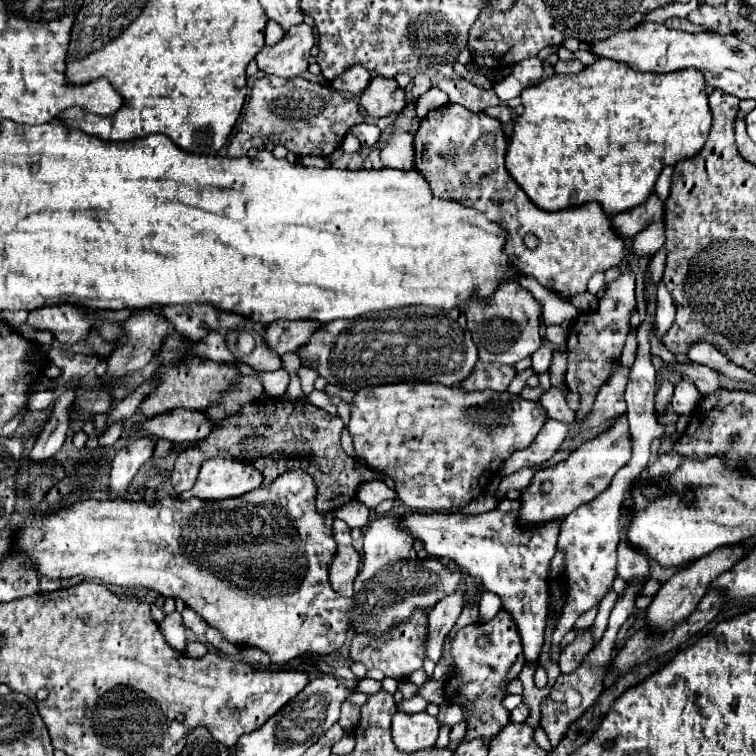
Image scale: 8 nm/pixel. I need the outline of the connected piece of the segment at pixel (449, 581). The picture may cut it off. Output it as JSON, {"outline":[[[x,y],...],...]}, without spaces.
{"outline":[[[383,515],[371,521],[365,529],[365,543],[363,543],[363,569],[355,579],[355,595],[353,595],[353,609],[351,609],[351,625],[355,633],[369,633],[369,635],[383,635],[395,619],[407,619],[415,609],[429,611],[435,603],[455,593],[461,581],[467,583],[467,601],[475,599],[475,591],[481,585],[481,579],[465,573],[449,573],[447,567],[439,561],[419,559],[413,547],[413,537],[409,531],[401,529],[399,515]]]}

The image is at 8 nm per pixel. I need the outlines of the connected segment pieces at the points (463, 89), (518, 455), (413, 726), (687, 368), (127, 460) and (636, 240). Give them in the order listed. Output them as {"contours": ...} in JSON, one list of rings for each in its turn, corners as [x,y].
{"contours":[[[[461,77],[459,79],[441,79],[437,83],[437,87],[449,95],[451,103],[459,103],[473,113],[483,113],[487,107],[501,103],[493,89],[483,91]]],[[[549,419],[545,423],[545,427],[539,431],[537,439],[533,445],[529,445],[527,449],[521,449],[521,451],[515,451],[505,463],[503,463],[503,469],[501,469],[501,475],[511,475],[523,467],[533,467],[533,465],[539,465],[547,459],[551,459],[551,455],[561,447],[561,443],[565,441],[567,437],[567,431],[569,431],[569,425],[563,423],[563,421],[555,421],[555,419]]],[[[397,711],[393,715],[393,743],[401,751],[419,751],[429,749],[435,745],[439,735],[439,721],[429,713],[415,713],[407,715]]],[[[675,363],[671,367],[671,371],[677,371],[677,373],[683,373],[685,377],[689,377],[695,387],[699,389],[701,395],[711,395],[715,389],[719,389],[719,379],[717,379],[717,373],[705,365],[697,365],[697,363]]],[[[141,437],[131,441],[125,449],[117,451],[117,455],[113,457],[113,469],[111,469],[113,495],[123,495],[127,491],[139,467],[153,457],[153,449],[155,449],[155,441],[151,437]]],[[[651,223],[647,229],[643,229],[639,235],[633,237],[629,251],[635,257],[651,257],[655,251],[659,251],[665,243],[665,227],[663,223]]]]}

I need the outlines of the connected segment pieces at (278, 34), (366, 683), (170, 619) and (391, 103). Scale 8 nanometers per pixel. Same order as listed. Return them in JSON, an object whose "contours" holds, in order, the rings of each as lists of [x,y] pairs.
{"contours":[[[[273,20],[267,22],[267,27],[265,27],[265,45],[275,45],[283,35],[285,33],[283,33],[283,29],[277,23],[273,23]]],[[[365,678],[358,683],[358,688],[353,690],[353,692],[363,692],[367,694],[373,694],[382,689],[382,684],[380,681],[374,680],[372,678]]],[[[177,611],[171,613],[171,615],[167,615],[165,621],[159,627],[161,627],[161,633],[165,635],[165,641],[173,649],[183,651],[183,647],[185,647],[185,625],[181,621],[181,615]]],[[[373,77],[369,87],[361,93],[359,103],[369,117],[379,119],[391,113],[401,113],[405,107],[405,93],[393,79]]]]}

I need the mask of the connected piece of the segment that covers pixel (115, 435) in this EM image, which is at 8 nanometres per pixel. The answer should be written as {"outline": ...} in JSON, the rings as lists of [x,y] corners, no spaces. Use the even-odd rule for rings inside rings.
{"outline":[[[117,421],[106,430],[105,434],[99,436],[99,446],[111,447],[121,437],[121,433],[123,433],[123,421]]]}

